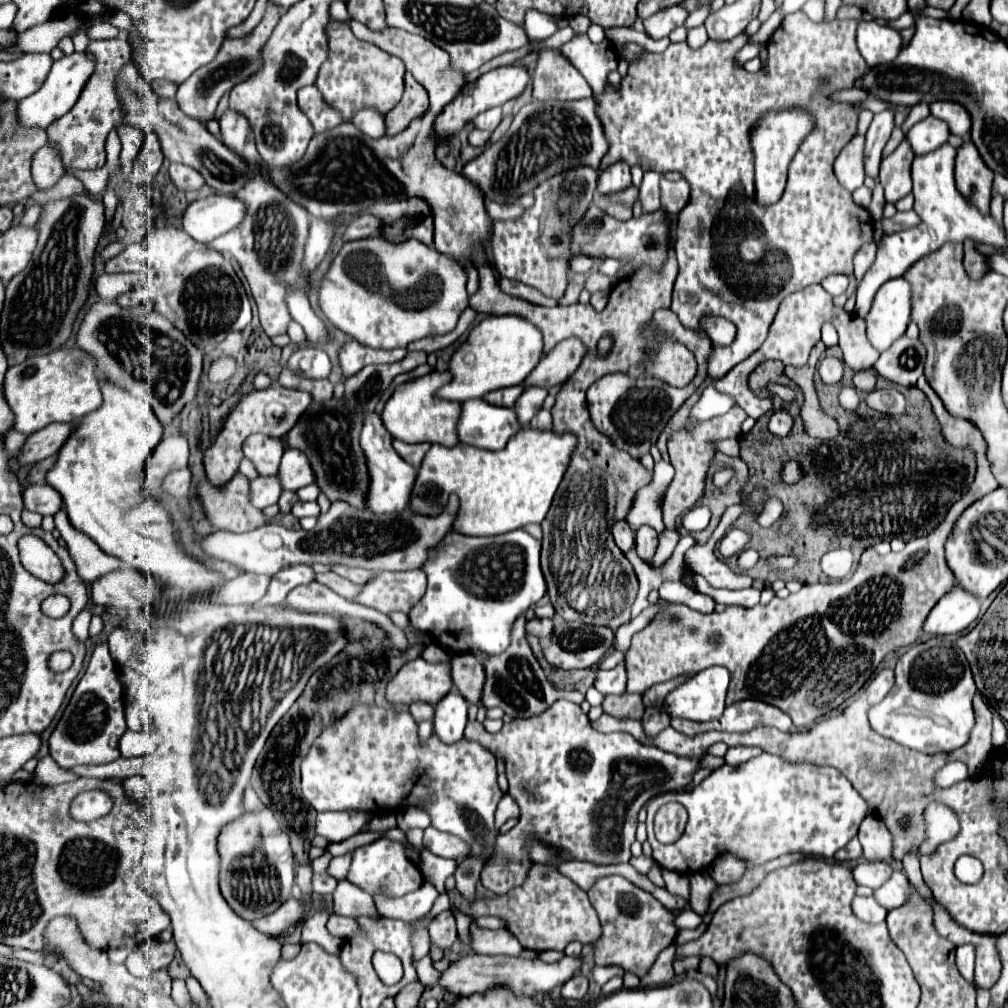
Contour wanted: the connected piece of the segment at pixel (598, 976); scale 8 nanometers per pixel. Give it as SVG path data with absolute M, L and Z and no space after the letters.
M595 965L593 969L593 979L597 985L605 985L615 975L623 975L623 969L621 967L601 967L601 965Z

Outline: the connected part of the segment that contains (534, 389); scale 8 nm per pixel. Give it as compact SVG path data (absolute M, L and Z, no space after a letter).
M531 385L523 391L523 395L517 399L517 405L515 405L517 417L523 425L527 425L531 421L531 417L543 407L547 393L549 393L549 389L539 387L539 385Z

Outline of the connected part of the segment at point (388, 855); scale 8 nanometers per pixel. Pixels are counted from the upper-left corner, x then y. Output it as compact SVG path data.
M379 839L375 843L363 845L353 851L353 861L351 869L347 873L347 881L357 885L359 889L367 893L375 893L383 889L389 895L405 895L409 891L415 891L421 887L421 871L405 857L405 847L399 841L389 841L389 839Z

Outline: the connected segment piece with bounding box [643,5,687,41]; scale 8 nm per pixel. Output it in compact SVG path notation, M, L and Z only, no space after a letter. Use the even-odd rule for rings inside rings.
M673 5L673 7L667 7L659 13L655 13L653 17L645 19L645 33L651 37L651 39L663 39L667 37L673 29L677 29L679 25L683 25L687 19L687 11L679 5Z

